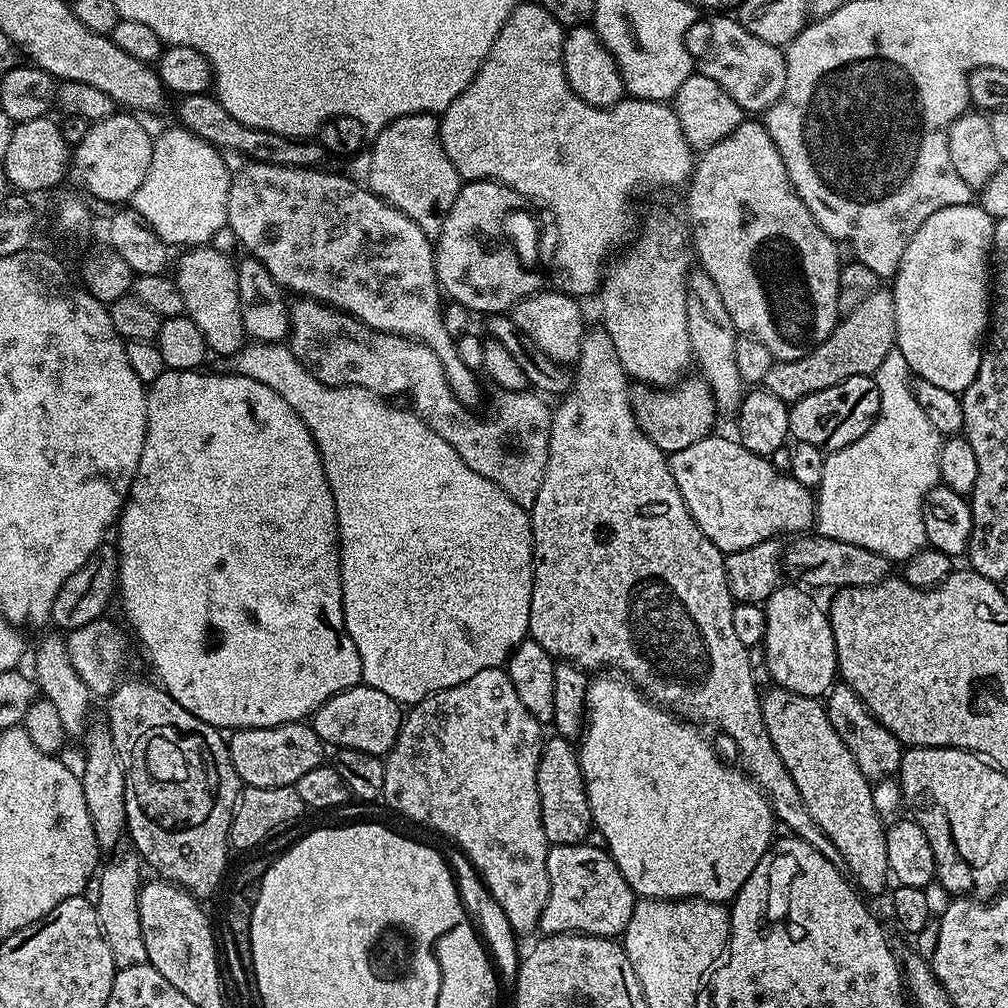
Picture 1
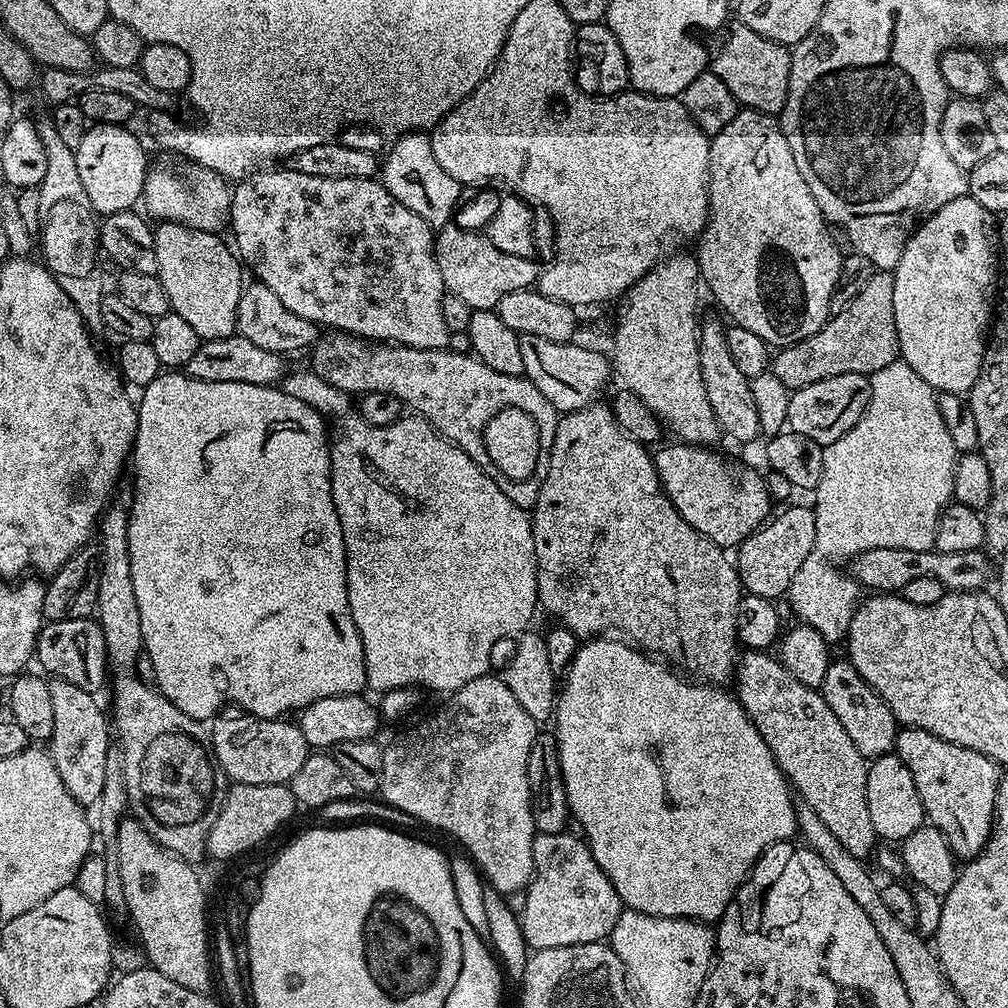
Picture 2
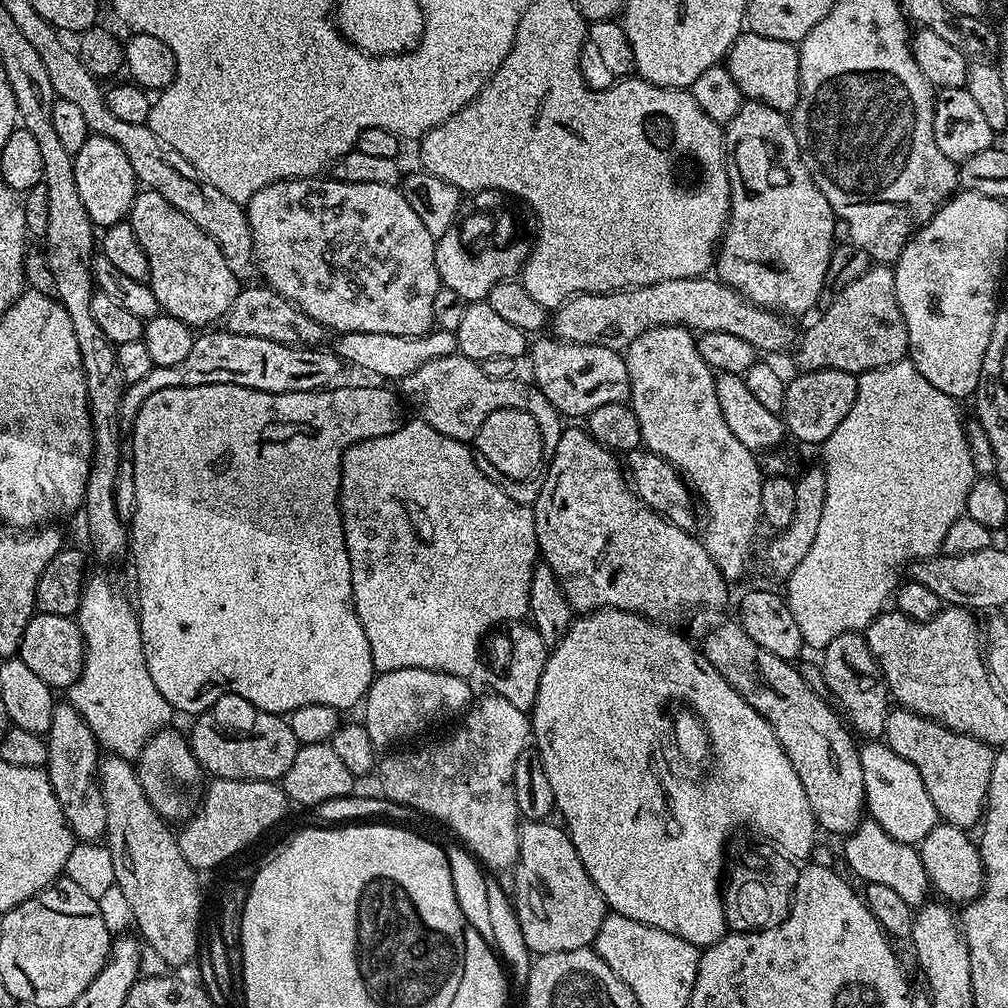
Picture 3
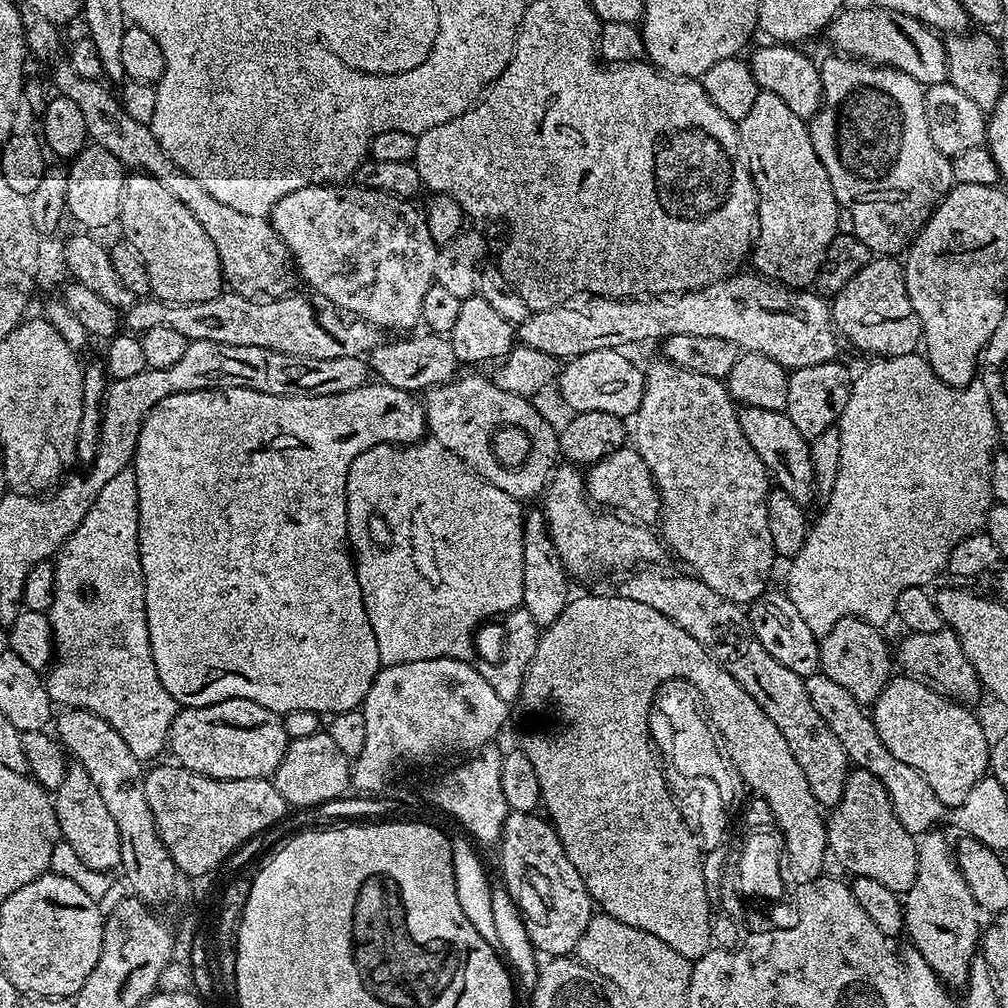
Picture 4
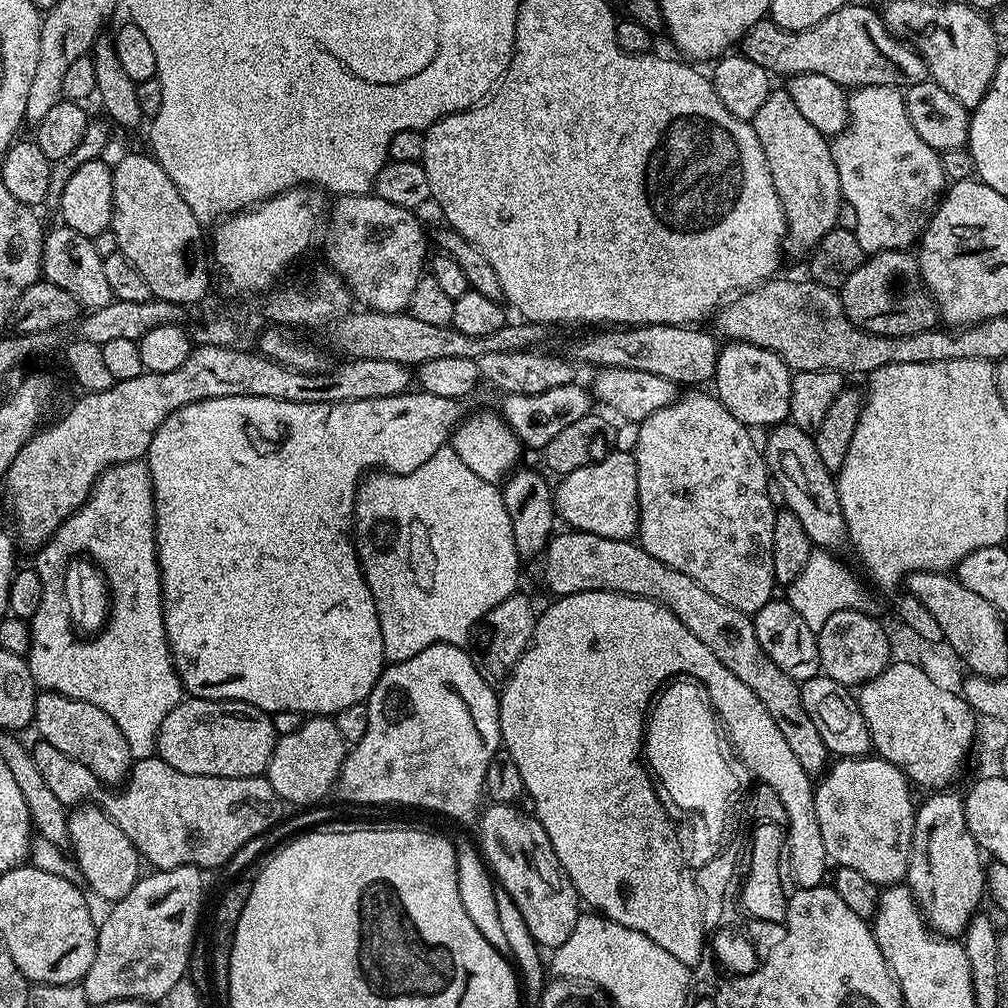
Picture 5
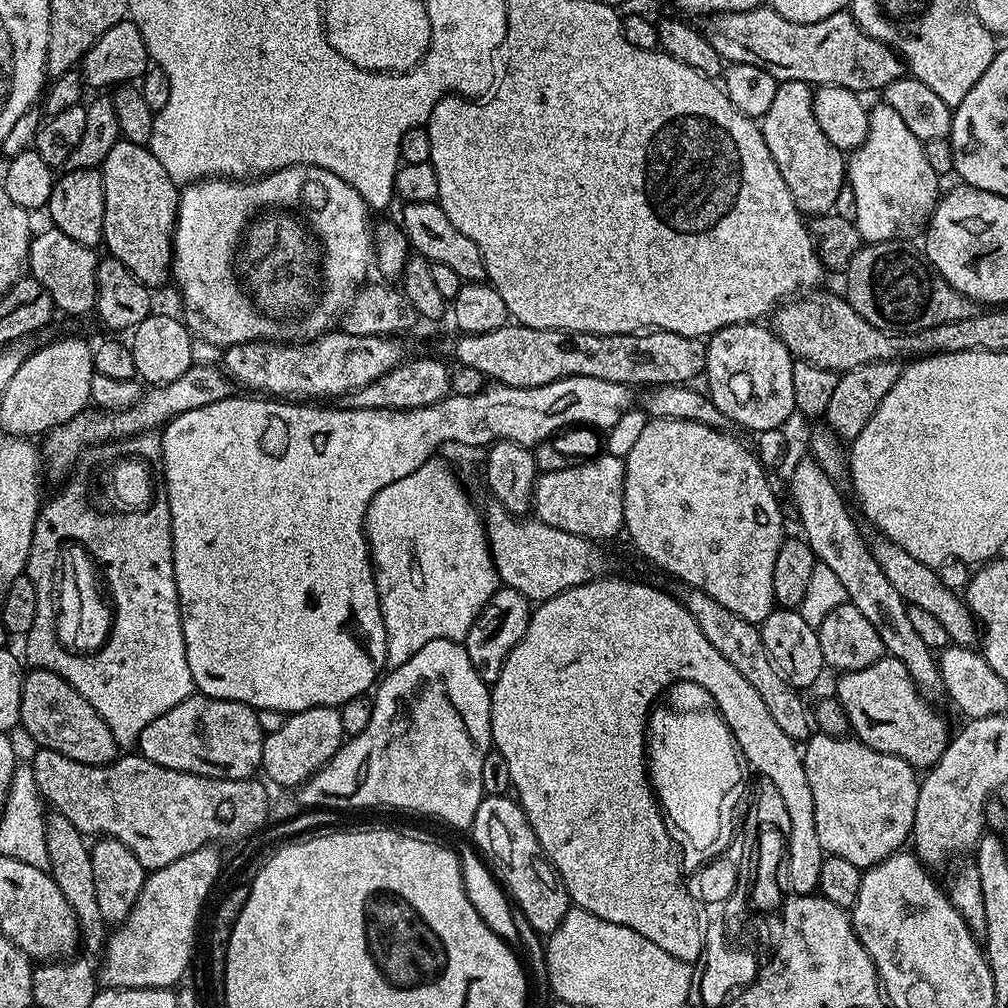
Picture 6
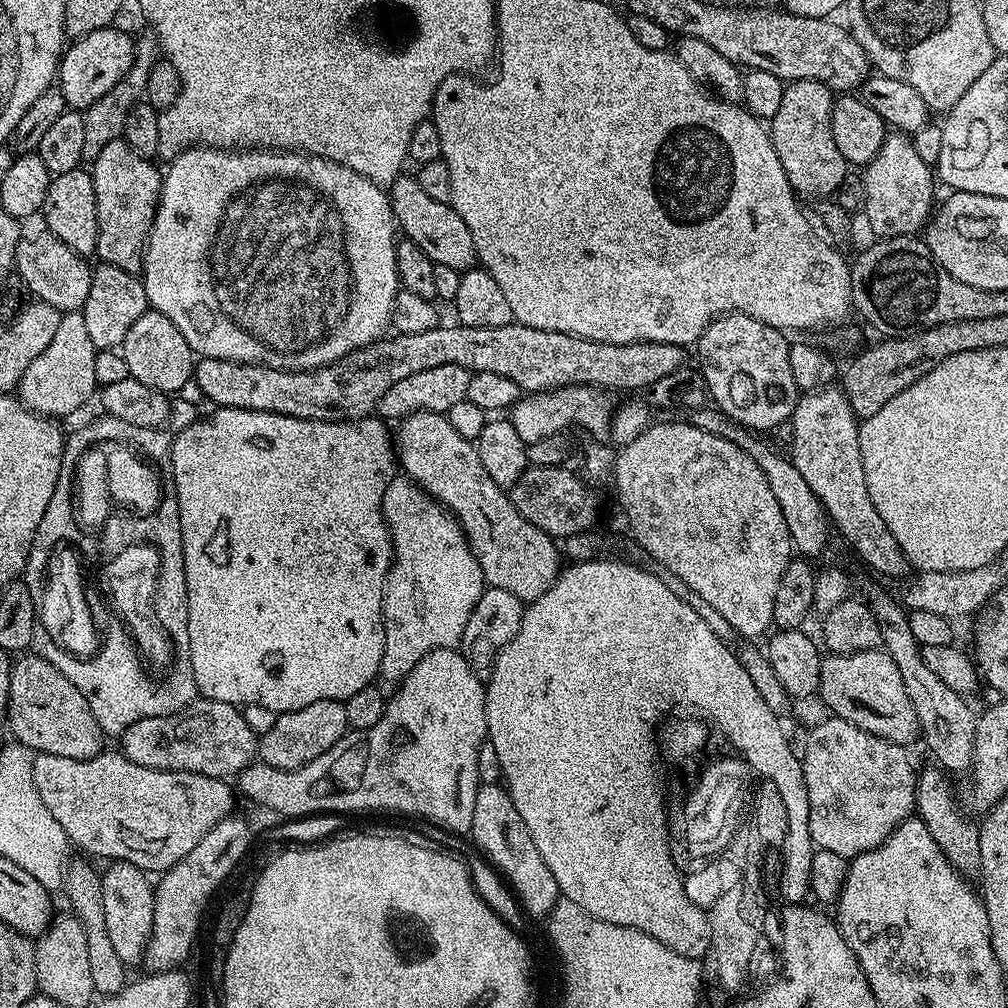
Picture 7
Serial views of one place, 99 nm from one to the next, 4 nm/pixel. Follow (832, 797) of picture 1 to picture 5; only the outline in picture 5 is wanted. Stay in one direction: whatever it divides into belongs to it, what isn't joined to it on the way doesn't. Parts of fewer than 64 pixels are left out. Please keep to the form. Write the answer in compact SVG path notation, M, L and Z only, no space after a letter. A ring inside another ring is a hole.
M564 530L564 533L553 535L547 548L542 553L544 559L544 584L553 593L553 597L569 596L579 592L621 592L627 596L637 596L653 600L655 604L663 604L669 608L686 630L694 634L754 694L758 694L758 702L766 706L770 718L778 730L782 730L782 738L786 738L790 750L794 750L794 758L802 765L802 770L809 774L820 774L830 763L830 753L823 744L822 735L817 726L810 720L810 715L803 709L800 697L800 684L792 680L762 650L756 640L752 616L746 612L734 610L726 602L714 598L710 590L702 590L694 578L686 578L686 574L666 566L666 562L658 562L654 554L646 554L639 543L632 540L615 540L602 538L598 534Z

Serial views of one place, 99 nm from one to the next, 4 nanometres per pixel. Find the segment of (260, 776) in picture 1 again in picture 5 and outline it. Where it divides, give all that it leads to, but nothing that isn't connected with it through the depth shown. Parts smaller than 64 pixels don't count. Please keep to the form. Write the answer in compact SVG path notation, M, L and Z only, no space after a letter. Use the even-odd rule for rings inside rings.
M181 699L156 735L156 751L174 770L199 776L250 778L264 776L277 742L271 715L241 700Z

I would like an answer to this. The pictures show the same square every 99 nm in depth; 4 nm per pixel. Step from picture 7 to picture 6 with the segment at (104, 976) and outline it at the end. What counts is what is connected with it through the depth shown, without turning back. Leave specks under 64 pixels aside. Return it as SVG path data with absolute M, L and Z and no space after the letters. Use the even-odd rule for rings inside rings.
M53 811L46 820L46 854L50 854L47 871L54 878L58 890L70 902L70 910L76 915L76 925L80 931L79 943L88 952L103 953L110 935L110 925L102 918L98 906L98 893L94 887L94 866L89 841L83 832L62 813Z

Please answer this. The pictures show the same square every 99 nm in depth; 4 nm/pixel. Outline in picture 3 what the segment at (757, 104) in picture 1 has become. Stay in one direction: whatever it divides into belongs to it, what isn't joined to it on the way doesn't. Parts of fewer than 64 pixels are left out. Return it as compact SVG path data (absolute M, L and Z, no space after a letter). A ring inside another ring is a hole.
M745 30L732 43L726 67L745 100L757 100L785 114L794 110L800 93L800 49L797 45L778 42L778 38L762 38L762 34Z

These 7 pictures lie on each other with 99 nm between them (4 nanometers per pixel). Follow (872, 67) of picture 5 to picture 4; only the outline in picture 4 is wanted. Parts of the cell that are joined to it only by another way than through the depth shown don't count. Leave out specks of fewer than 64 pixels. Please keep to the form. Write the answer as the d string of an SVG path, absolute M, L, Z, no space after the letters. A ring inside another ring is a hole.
M845 7L840 15L832 19L826 29L826 37L833 44L837 53L843 54L853 60L862 60L866 64L875 64L885 68L897 68L902 74L910 74L919 84L942 84L948 78L948 50L945 41L928 25L920 20L910 18L906 14L898 14L898 10L889 8L851 8Z

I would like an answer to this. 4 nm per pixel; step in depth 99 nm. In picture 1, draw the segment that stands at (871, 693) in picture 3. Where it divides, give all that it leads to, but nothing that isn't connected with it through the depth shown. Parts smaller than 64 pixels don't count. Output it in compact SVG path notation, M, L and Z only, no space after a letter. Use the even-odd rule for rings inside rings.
M837 683L827 693L826 707L830 726L838 730L838 738L846 742L846 750L854 754L854 762L858 762L858 770L862 770L862 774L868 781L887 780L899 773L900 763L906 751L905 745L901 744L897 736L890 734L890 730L886 730L886 726L882 726L882 722L878 722L874 714L870 714L862 698L858 698L858 694L854 694L854 690L850 690L848 684Z

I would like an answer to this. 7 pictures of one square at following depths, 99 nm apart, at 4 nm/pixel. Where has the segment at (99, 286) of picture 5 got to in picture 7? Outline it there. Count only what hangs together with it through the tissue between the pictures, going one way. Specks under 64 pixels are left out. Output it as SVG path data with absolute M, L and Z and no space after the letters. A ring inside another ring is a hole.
M40 230L37 236L21 235L18 246L16 247L16 262L14 265L15 275L20 275L20 280L33 293L35 299L46 302L54 306L59 312L78 312L81 311L86 302L86 294L90 294L90 278L92 277L92 268L89 261L78 255L66 242L62 242L57 236L53 236L47 230Z

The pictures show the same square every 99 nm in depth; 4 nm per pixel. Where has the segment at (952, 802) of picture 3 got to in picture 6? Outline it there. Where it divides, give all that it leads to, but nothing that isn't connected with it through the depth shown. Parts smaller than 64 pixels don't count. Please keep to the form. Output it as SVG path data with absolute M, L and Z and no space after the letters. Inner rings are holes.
M885 654L878 662L862 670L843 673L839 679L834 696L845 710L848 727L854 733L855 739L861 740L863 744L882 754L894 754L902 758L917 770L927 770L940 761L950 739L948 724L932 709L935 707L926 697L916 689L916 683L910 678L906 666L898 662L898 658Z

